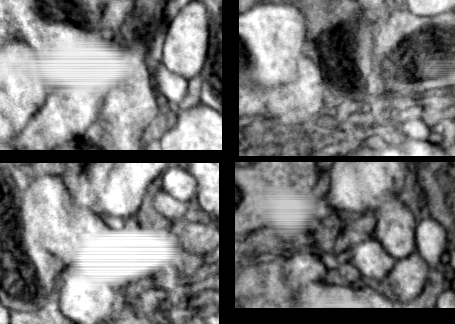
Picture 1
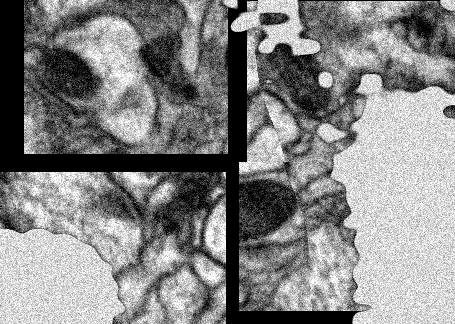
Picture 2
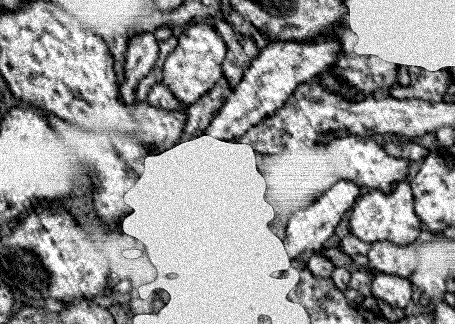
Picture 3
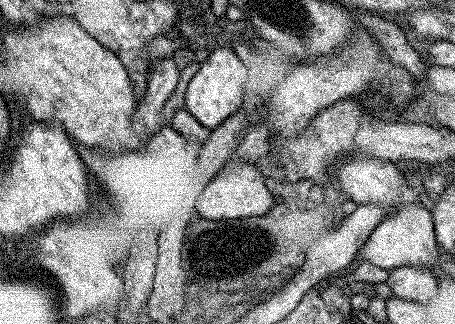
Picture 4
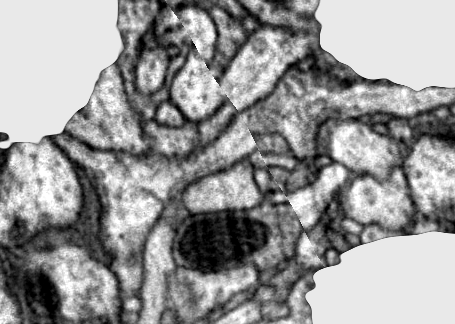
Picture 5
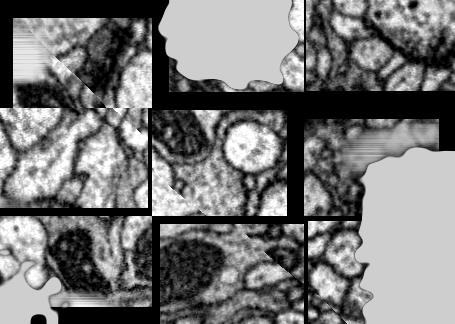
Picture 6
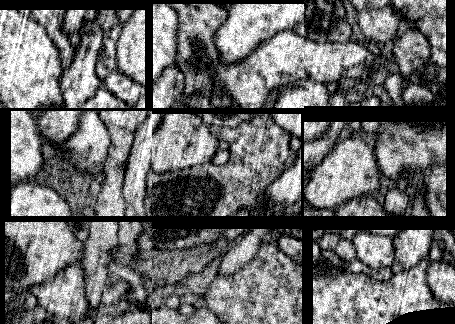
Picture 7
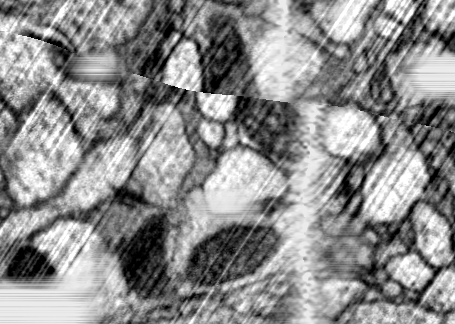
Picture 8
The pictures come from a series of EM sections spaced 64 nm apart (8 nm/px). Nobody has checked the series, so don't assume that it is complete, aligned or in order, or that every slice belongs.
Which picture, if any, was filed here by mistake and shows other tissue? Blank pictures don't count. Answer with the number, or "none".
none

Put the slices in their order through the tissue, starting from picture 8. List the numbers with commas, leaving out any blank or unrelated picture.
8, 1, 6, 2, 7, 4, 3, 5

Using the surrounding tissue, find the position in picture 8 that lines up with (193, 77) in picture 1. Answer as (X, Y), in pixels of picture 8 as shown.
(229, 119)

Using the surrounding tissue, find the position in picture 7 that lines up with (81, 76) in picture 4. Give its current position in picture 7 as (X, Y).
(9, 48)

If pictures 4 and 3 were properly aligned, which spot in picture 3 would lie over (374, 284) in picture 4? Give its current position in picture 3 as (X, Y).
(355, 257)

